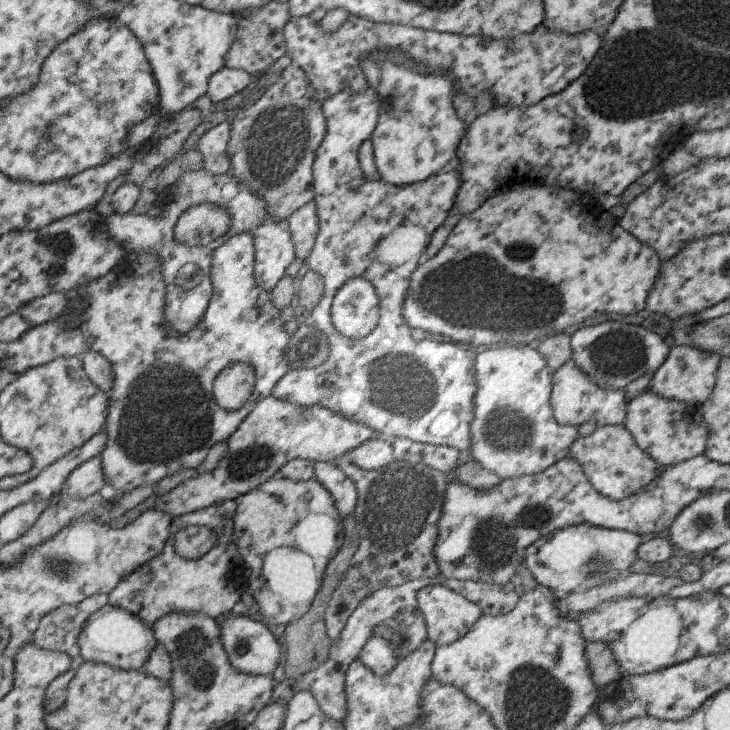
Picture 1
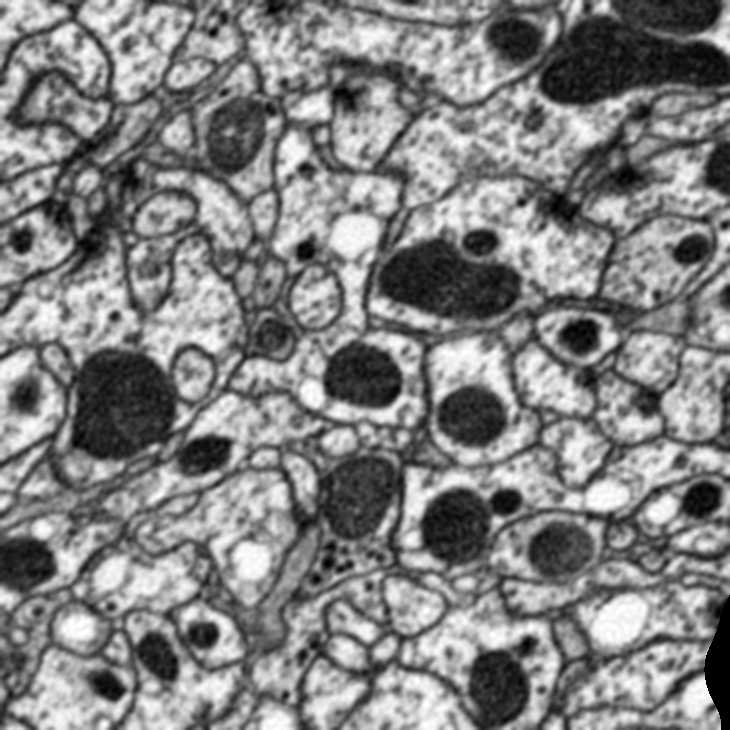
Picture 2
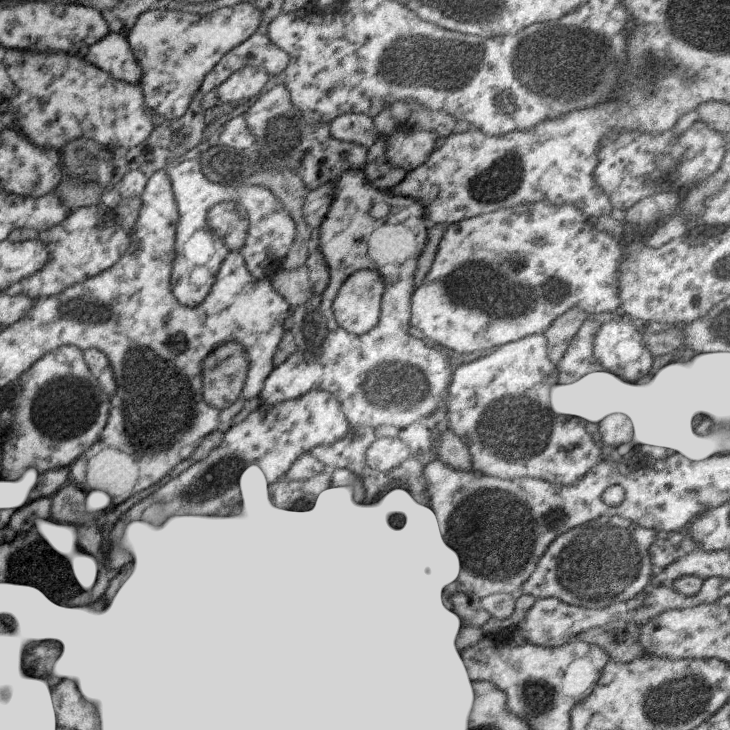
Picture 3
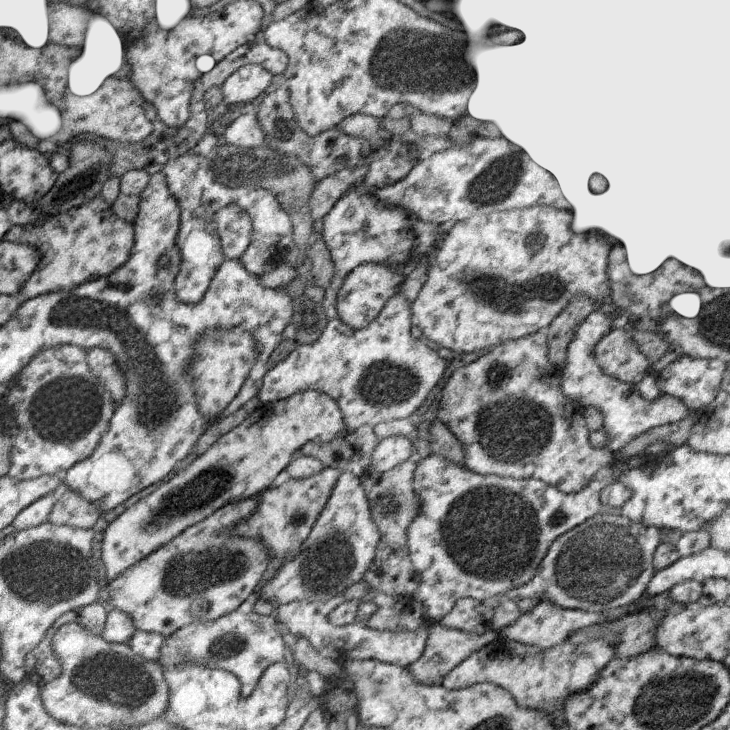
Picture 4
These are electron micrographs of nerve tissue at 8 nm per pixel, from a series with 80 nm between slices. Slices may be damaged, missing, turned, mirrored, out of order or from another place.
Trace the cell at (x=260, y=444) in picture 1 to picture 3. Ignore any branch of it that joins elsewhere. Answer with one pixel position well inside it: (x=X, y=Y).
(x=253, y=455)

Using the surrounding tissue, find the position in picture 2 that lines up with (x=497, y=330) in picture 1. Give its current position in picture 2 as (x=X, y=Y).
(x=457, y=317)

